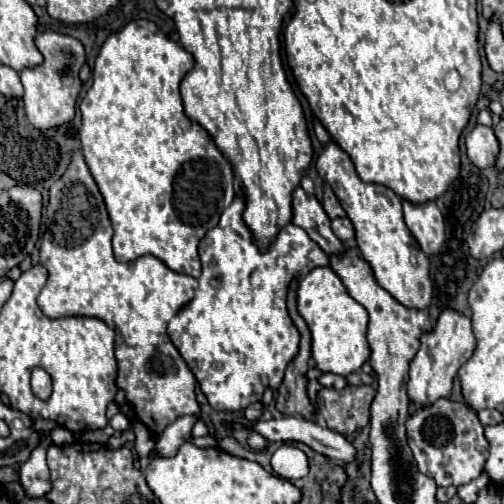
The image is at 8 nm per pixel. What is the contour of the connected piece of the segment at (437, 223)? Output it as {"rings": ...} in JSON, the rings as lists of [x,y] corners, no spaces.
{"rings":[[[403,200],[403,214],[409,232],[417,240],[421,250],[427,256],[435,256],[435,252],[439,252],[445,240],[445,222],[437,204],[411,204]]]}

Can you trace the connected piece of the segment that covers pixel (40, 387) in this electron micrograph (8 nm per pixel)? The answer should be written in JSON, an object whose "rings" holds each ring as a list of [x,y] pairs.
{"rings":[[[35,368],[31,372],[31,390],[41,400],[47,400],[51,396],[51,376],[43,368]]]}

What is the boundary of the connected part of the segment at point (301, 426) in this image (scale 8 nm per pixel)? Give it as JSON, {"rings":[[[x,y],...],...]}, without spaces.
{"rings":[[[283,416],[279,420],[259,420],[255,432],[265,436],[269,442],[301,442],[313,448],[315,452],[335,460],[335,462],[353,462],[355,448],[339,434],[325,426],[319,426],[301,416]]]}

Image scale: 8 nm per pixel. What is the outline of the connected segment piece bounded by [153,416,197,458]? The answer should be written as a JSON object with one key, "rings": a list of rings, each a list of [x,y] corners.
{"rings":[[[183,416],[179,420],[175,420],[173,424],[169,424],[155,440],[155,456],[163,458],[163,456],[175,456],[175,452],[179,450],[179,446],[191,436],[191,426],[197,422],[197,418],[191,416]]]}

